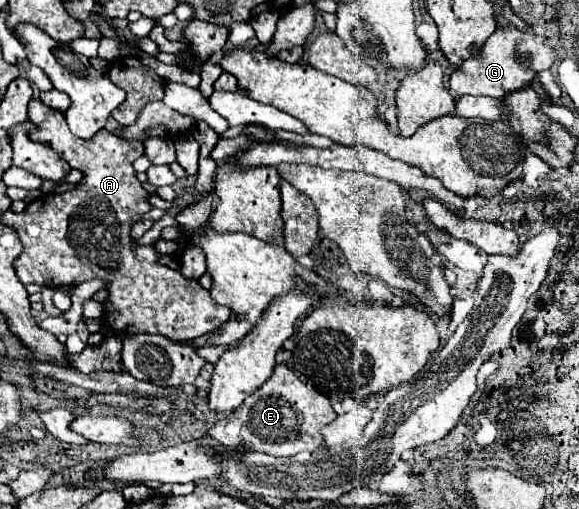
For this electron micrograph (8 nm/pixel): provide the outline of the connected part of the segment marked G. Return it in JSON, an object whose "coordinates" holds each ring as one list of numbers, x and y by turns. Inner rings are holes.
{"coordinates":[[513,26,497,28,493,32,493,36,485,42,479,58,469,58,467,62,463,62,461,70,453,72,453,76,449,80,451,92,455,98,461,98,465,94,491,94,491,96,503,98,505,94,511,94,515,90,529,86,533,82,535,74,551,68,555,62,557,62,557,50,537,42,529,32,517,30],[517,52,525,52,525,54,533,56,529,68,525,64,517,64,517,58,515,58]]}

